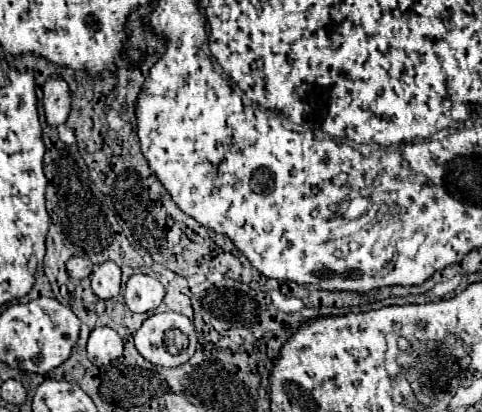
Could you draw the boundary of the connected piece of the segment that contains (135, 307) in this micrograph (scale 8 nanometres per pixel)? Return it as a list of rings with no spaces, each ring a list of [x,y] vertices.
[[[139,273],[129,277],[123,295],[125,295],[125,305],[133,313],[149,313],[163,303],[165,289],[157,277]]]

